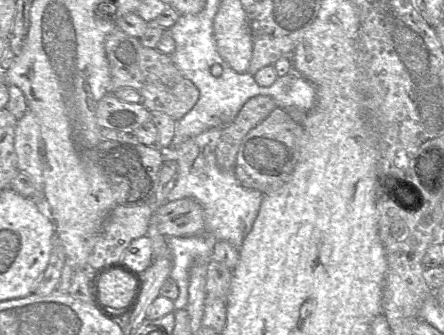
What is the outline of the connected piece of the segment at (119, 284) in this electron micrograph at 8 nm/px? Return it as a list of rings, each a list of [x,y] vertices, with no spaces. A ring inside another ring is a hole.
[[[120,270],[106,271],[98,281],[98,299],[109,306],[125,306],[132,296],[134,285],[130,275]]]

